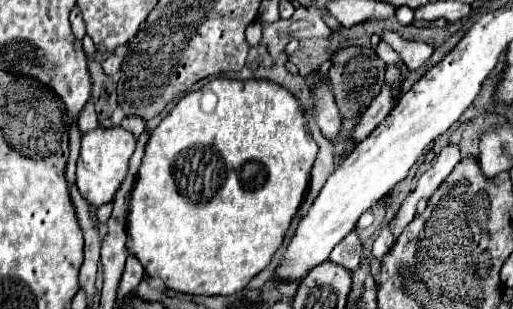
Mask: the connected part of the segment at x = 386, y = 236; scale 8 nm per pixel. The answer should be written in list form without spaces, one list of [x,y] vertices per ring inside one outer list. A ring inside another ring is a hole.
[[[386,219],[386,221],[384,221],[382,231],[380,231],[380,235],[376,237],[376,241],[374,241],[372,253],[374,253],[374,257],[378,257],[378,259],[382,259],[382,255],[388,253],[390,247],[394,245],[394,241],[392,241],[392,231],[388,231],[388,223],[392,223],[392,219]]]

